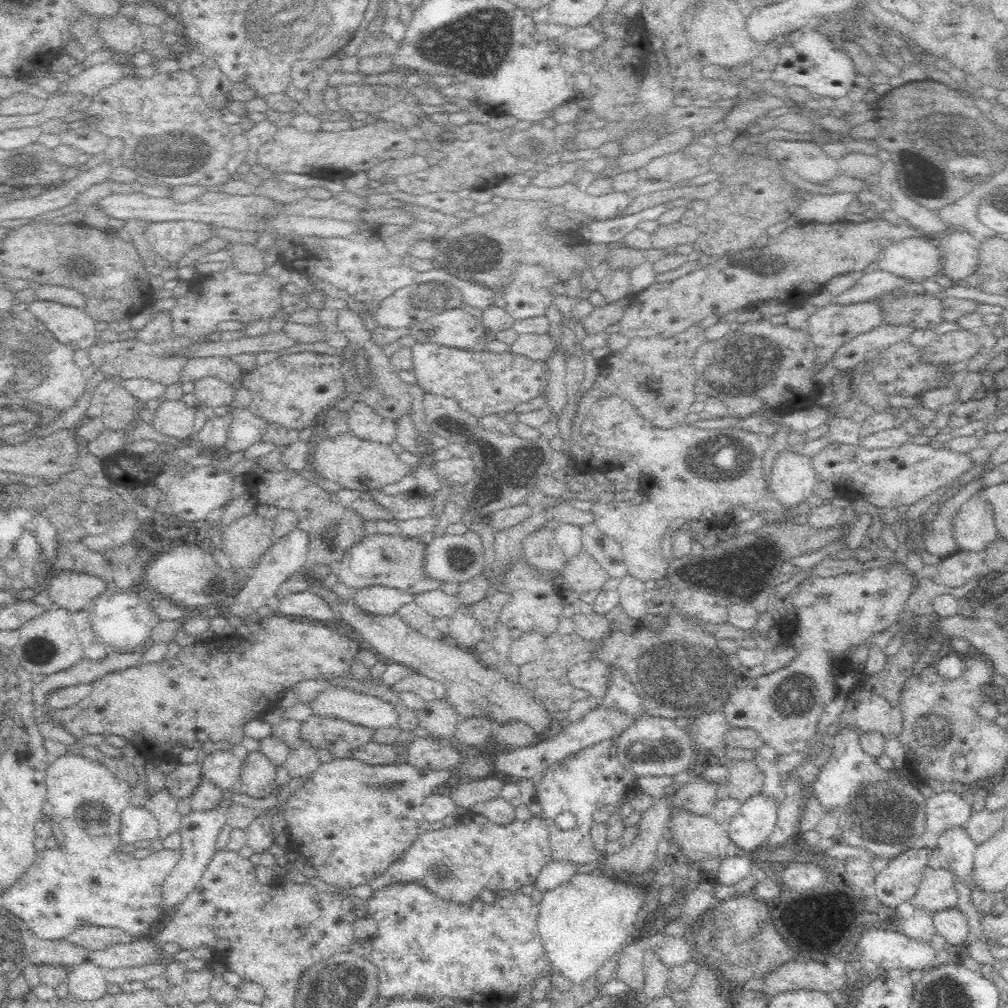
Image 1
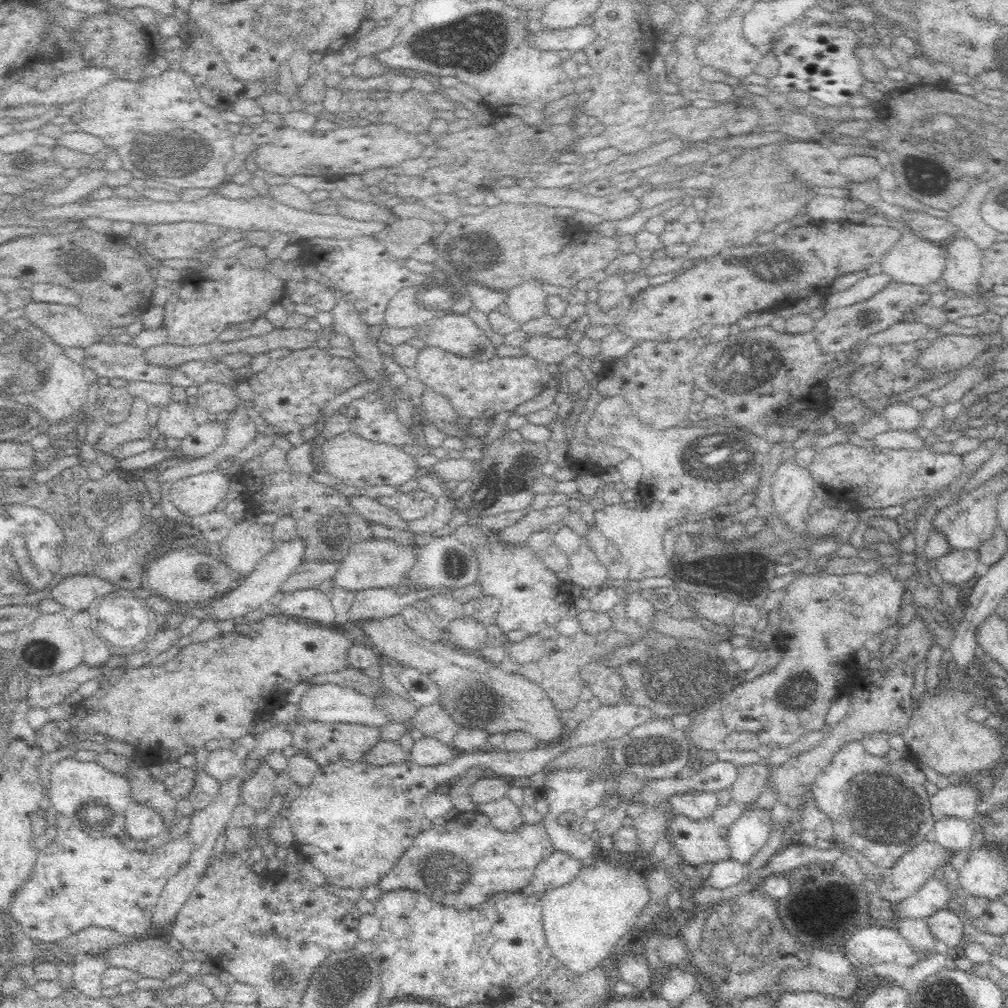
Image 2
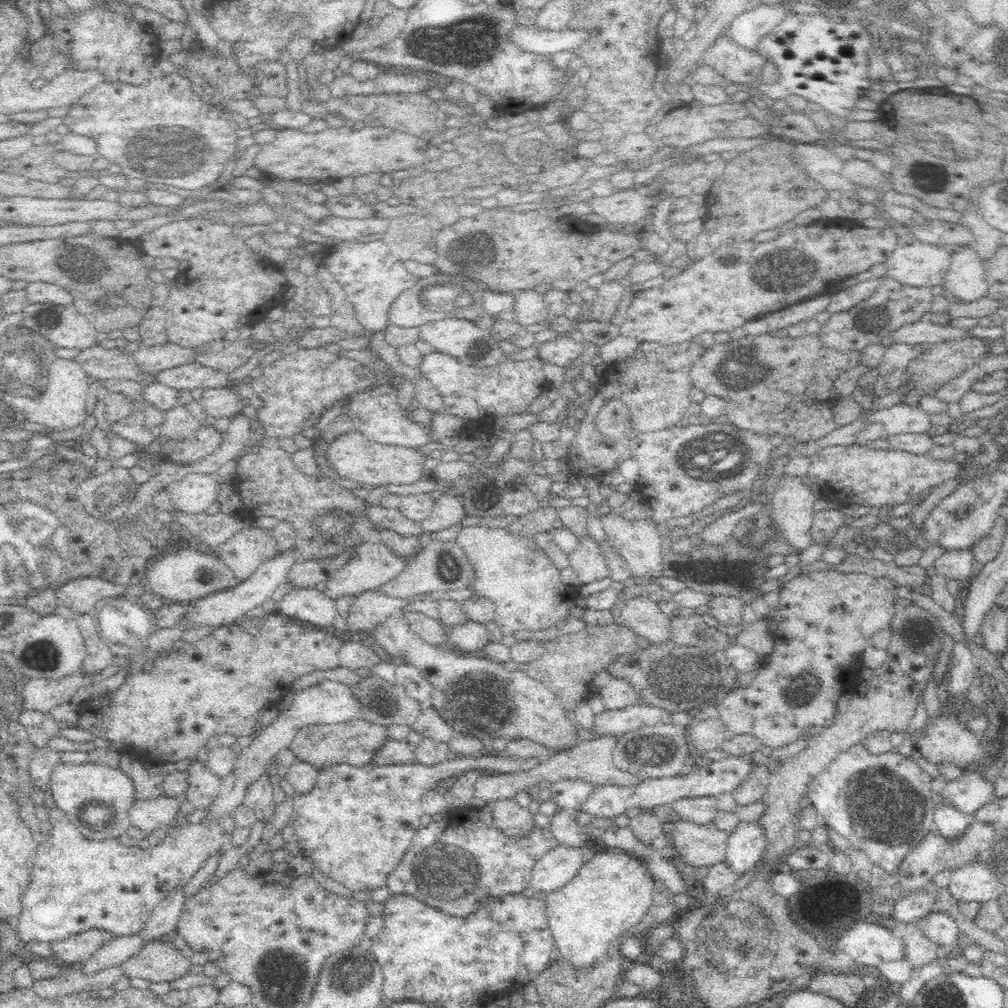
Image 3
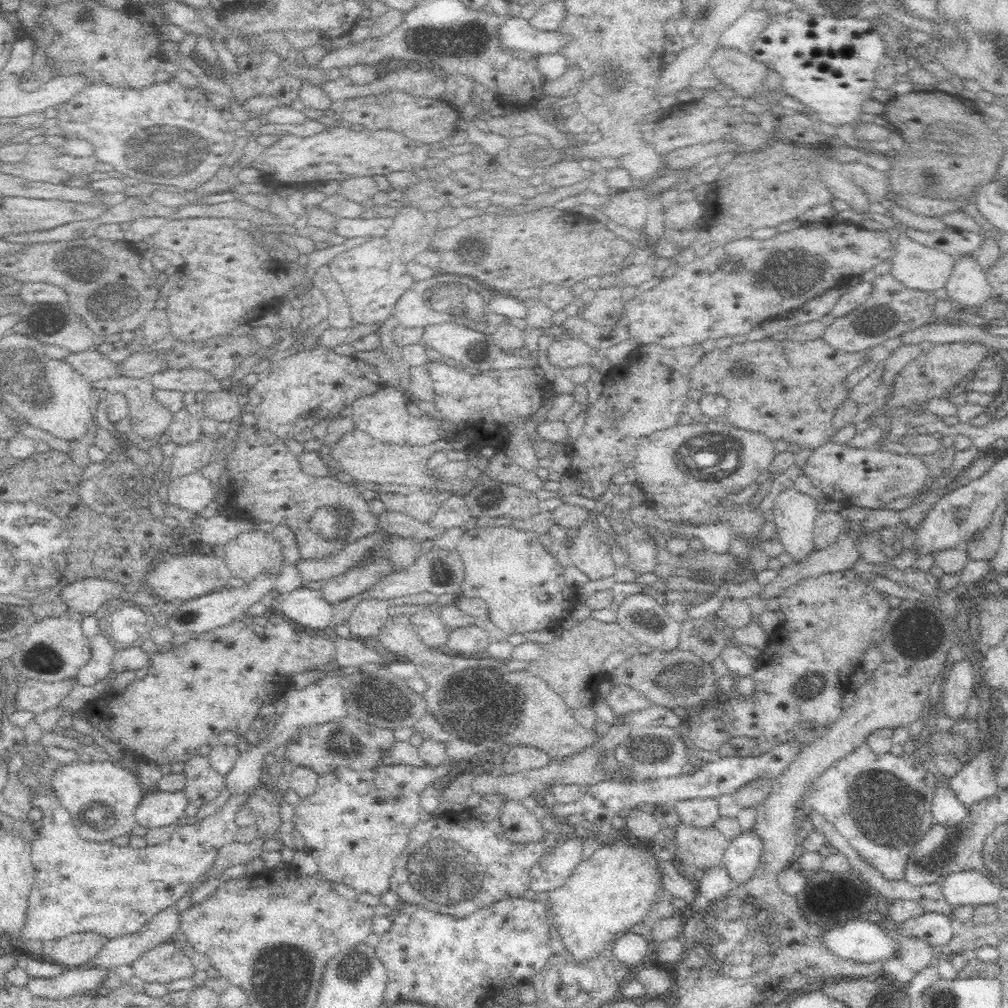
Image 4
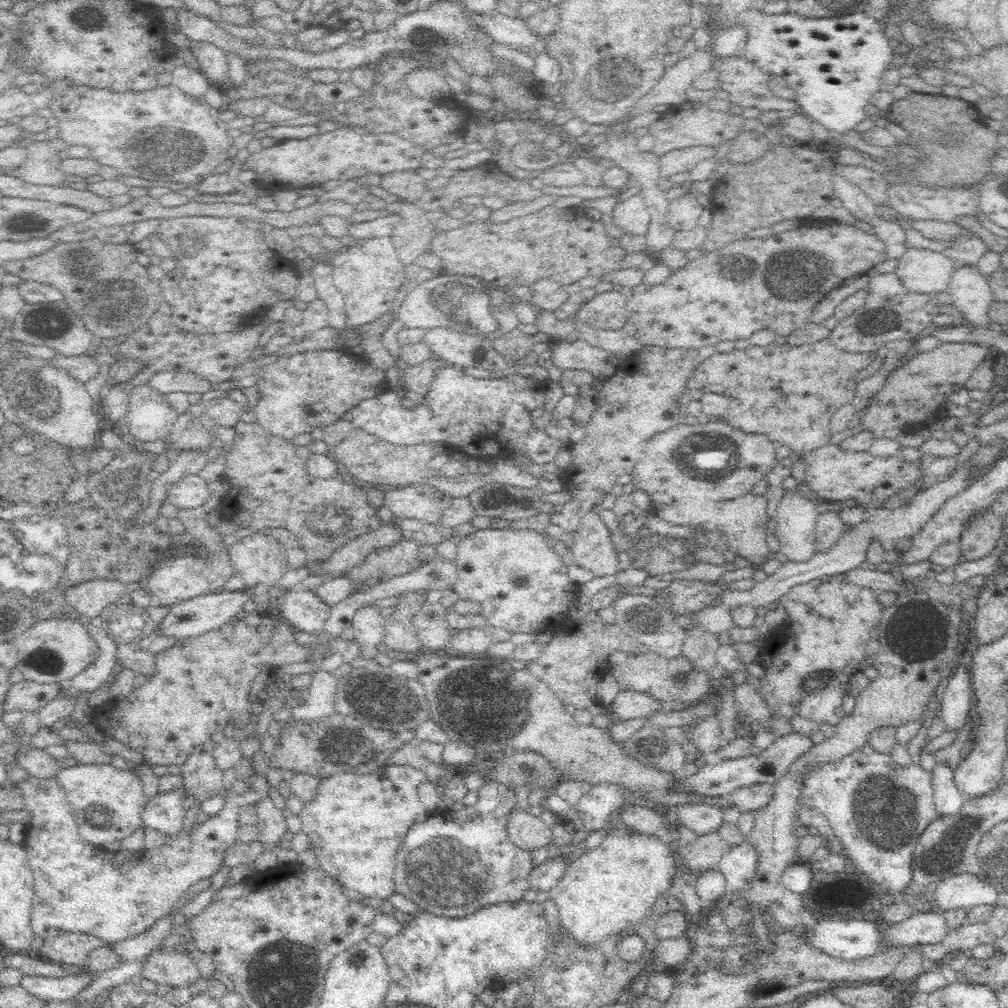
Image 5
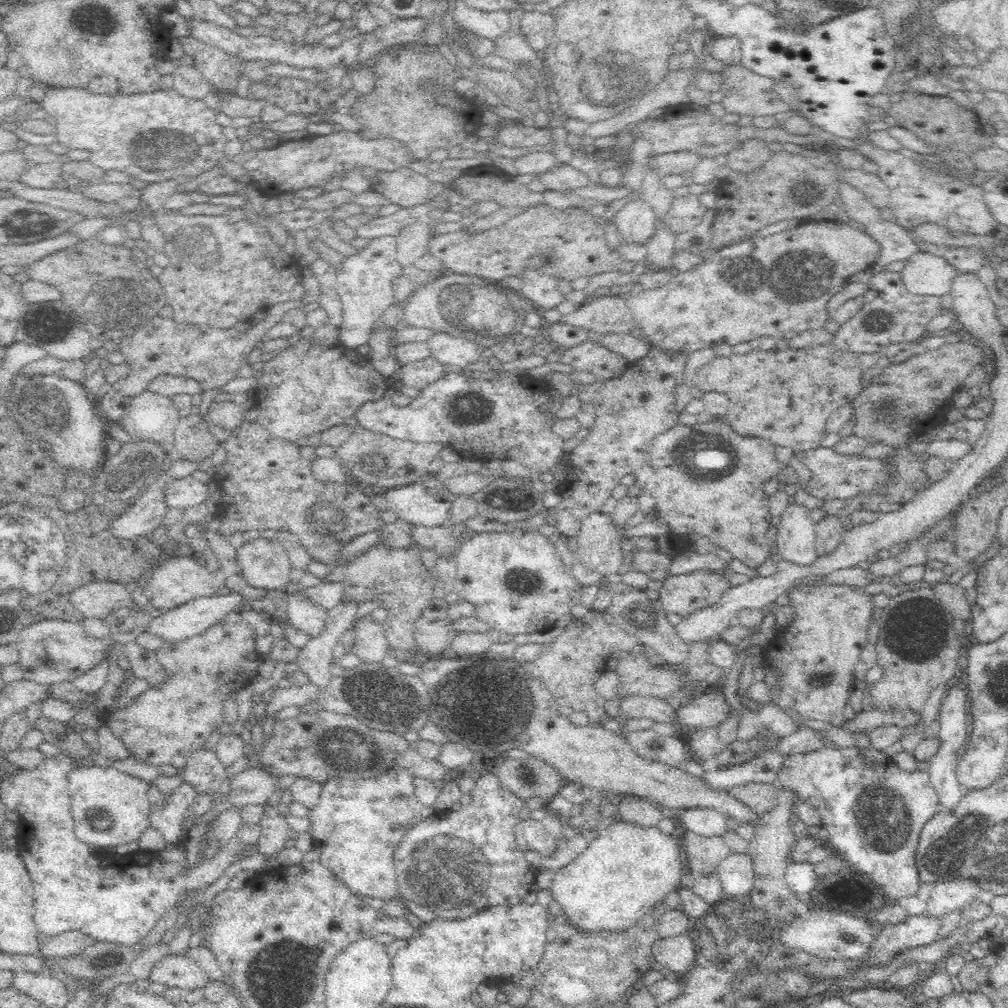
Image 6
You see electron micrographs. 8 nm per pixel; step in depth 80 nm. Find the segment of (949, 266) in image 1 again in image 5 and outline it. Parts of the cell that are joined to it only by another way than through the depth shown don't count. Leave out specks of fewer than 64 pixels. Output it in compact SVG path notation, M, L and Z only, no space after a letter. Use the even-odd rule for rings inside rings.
M964 265L952 276L952 284L948 284L946 293L954 300L965 324L974 327L987 327L992 322L989 308L995 302L987 278L977 266Z

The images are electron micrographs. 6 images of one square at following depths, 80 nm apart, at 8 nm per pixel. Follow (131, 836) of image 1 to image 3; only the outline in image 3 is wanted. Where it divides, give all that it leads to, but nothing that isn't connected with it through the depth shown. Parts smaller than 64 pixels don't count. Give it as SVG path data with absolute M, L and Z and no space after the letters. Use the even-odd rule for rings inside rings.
M165 794L152 800L136 800L128 811L130 825L146 833L165 828L180 812L179 801L180 798Z

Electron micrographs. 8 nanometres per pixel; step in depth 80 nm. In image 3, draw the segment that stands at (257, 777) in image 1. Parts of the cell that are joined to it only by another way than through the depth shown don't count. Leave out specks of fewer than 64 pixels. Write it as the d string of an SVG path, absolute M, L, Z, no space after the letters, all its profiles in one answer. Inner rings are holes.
M268 774L260 776L246 788L243 804L253 811L258 823L266 824L274 817L277 804L274 802L273 794Z

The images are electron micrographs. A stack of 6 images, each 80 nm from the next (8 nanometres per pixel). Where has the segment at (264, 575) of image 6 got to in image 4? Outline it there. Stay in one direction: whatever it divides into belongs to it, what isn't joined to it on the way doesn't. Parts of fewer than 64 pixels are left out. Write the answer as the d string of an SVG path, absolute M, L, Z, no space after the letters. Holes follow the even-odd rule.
M244 532L224 546L222 553L232 577L252 582L261 572L278 572L283 560L282 545L272 534Z

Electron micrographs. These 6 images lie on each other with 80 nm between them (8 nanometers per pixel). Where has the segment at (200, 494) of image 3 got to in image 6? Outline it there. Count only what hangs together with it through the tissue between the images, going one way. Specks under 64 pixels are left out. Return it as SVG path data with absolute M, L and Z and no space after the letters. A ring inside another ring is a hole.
M186 476L182 480L176 480L166 490L166 504L170 508L189 508L206 502L208 490L202 482L198 482L192 476Z

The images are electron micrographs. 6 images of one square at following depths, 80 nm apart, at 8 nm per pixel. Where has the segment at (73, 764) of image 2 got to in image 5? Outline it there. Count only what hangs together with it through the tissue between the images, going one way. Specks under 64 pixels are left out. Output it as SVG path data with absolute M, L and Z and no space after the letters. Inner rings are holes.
M83 755L79 766L61 768L55 774L58 784L65 790L71 810L82 810L92 802L110 806L116 816L130 822L136 816L136 830L142 827L141 812L144 810L147 796L144 794L142 781L132 772L113 768L109 760L90 759Z

